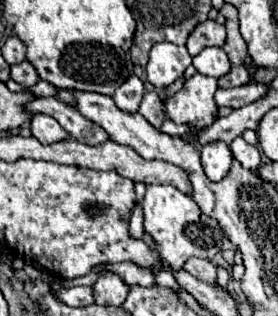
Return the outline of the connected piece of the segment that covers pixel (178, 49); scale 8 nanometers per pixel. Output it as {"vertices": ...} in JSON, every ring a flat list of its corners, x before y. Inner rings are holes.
{"vertices":[[156,43,156,47,152,47,150,51,150,61,146,65,148,81,156,89,166,89,184,75,190,63,192,63,192,57,188,55,184,45]]}

